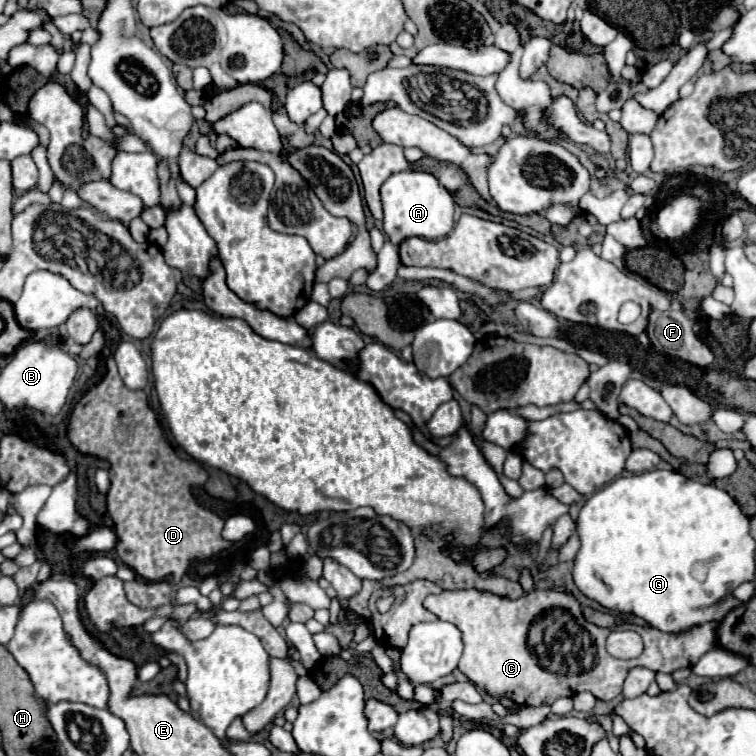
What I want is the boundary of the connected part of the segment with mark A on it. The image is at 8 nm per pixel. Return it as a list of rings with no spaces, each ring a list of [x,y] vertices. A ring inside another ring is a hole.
[[[405,171],[391,175],[381,187],[381,201],[385,213],[383,231],[395,245],[401,245],[409,237],[441,239],[453,229],[455,201],[451,193],[431,173]]]

